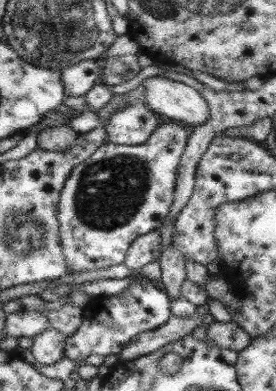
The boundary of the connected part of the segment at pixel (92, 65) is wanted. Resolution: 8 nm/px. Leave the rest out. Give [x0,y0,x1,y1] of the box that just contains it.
[61,60,102,97]

